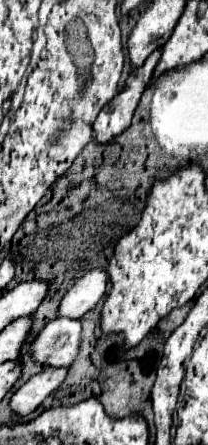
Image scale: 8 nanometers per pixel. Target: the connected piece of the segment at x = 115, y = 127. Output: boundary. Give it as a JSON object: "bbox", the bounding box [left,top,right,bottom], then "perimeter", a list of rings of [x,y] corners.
{"bbox":[93,49,161,143],"perimeter":[[[155,49],[149,55],[149,59],[129,75],[123,91],[119,95],[115,95],[101,109],[97,121],[93,123],[93,131],[95,131],[93,137],[97,143],[111,141],[113,137],[117,137],[121,131],[125,131],[131,125],[131,119],[133,119],[133,113],[139,105],[141,93],[149,85],[159,59],[161,59],[161,49]]]}

